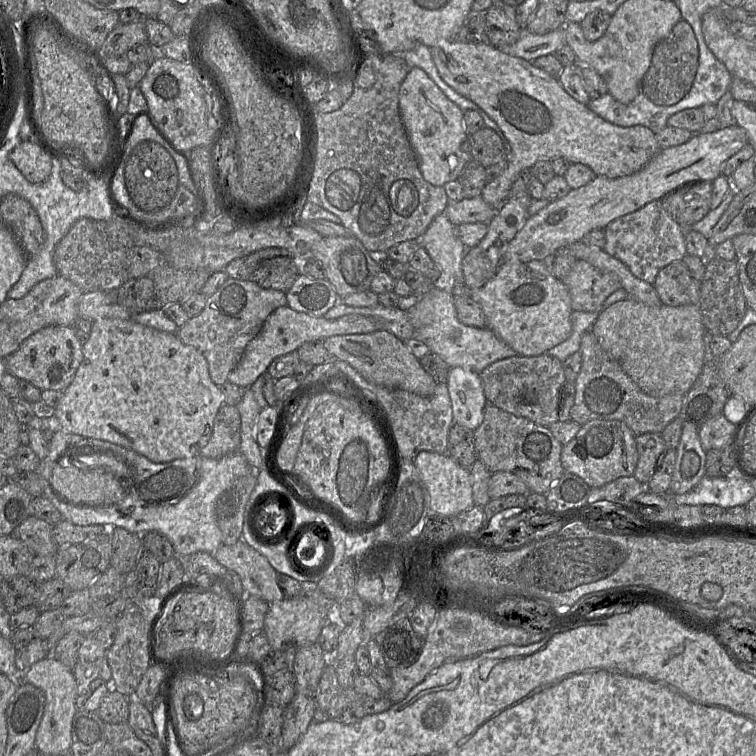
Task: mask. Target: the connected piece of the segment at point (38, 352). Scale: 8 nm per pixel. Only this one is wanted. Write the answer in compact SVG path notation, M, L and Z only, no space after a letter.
M46 326L26 338L14 353L5 358L6 371L40 390L64 391L83 359L82 344L72 326Z

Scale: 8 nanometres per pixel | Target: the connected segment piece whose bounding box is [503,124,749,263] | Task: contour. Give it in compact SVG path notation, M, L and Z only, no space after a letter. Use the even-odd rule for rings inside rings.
M736 124L711 133L694 133L686 143L660 149L639 171L623 177L596 176L578 189L571 189L559 200L530 216L508 244L503 262L542 261L562 247L580 241L587 233L602 229L626 214L635 212L654 200L662 200L679 188L695 182L712 182L724 163L749 143L746 131Z

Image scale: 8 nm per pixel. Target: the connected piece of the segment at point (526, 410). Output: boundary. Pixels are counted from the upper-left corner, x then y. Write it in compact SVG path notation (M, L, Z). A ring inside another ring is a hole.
M546 353L534 357L508 357L488 365L479 377L488 404L547 428L559 421L559 393L566 378L562 363L556 357Z

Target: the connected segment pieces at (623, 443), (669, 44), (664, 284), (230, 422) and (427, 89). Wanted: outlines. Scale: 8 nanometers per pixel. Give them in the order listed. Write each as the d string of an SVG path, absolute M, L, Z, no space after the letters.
M590 420L580 427L576 436L563 445L561 463L566 472L580 477L590 488L601 487L617 478L631 476L638 461L632 430L619 420Z
M681 19L671 32L654 48L651 64L644 75L640 93L654 104L672 106L682 100L690 91L699 63L698 42L691 25Z
M681 260L660 269L653 286L662 304L674 307L699 304L700 282L692 278Z
M223 404L214 419L212 435L200 450L207 458L221 458L239 451L241 418L236 406Z
M411 67L399 90L399 110L410 145L423 178L433 186L457 180L466 164L472 160L469 135L464 127L464 112L453 103L436 83L419 67Z

